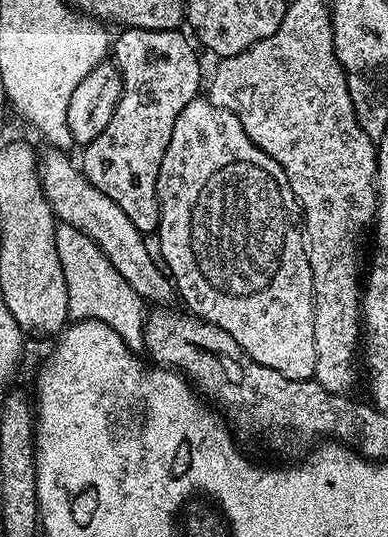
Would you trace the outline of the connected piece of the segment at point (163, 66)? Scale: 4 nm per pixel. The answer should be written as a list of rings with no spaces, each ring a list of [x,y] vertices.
[[[124,28],[120,33],[123,34],[113,41],[113,60],[123,74],[123,94],[113,119],[109,119],[109,127],[82,150],[81,168],[97,191],[105,191],[133,219],[137,231],[154,234],[159,228],[157,179],[161,159],[165,159],[177,115],[185,111],[194,97],[200,96],[199,80],[203,73],[199,70],[196,46],[190,40],[187,42],[182,32]]]

